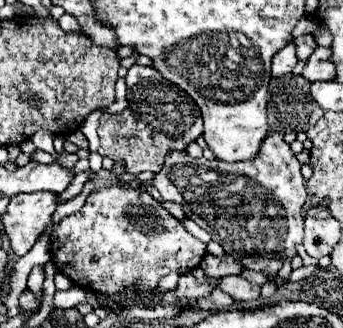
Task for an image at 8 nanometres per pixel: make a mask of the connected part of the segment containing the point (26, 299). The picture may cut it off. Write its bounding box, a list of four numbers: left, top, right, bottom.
[18,290,40,312]

